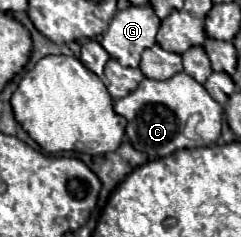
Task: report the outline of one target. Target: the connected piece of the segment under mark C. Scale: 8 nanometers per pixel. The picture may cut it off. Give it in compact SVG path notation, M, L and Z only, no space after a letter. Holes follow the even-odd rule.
M186 72L174 74L170 80L150 80L144 78L142 84L130 92L128 96L114 102L114 112L124 116L128 120L126 124L126 136L130 144L146 152L150 160L164 158L180 148L196 148L196 146L208 146L214 144L220 138L220 126L222 126L222 106L206 92L202 84L196 80L190 80ZM192 114L202 114L202 124L198 124L200 140L188 140L184 136L186 120Z

